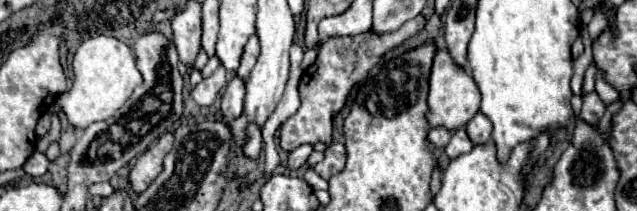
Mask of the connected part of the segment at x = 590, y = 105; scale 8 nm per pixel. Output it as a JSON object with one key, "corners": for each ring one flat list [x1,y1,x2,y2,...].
{"corners":[[588,93,582,97,584,99,584,105,582,105,582,113,580,113,580,119,584,119,588,125,596,125,604,111,606,111,606,105,600,101,600,97,594,93]]}

